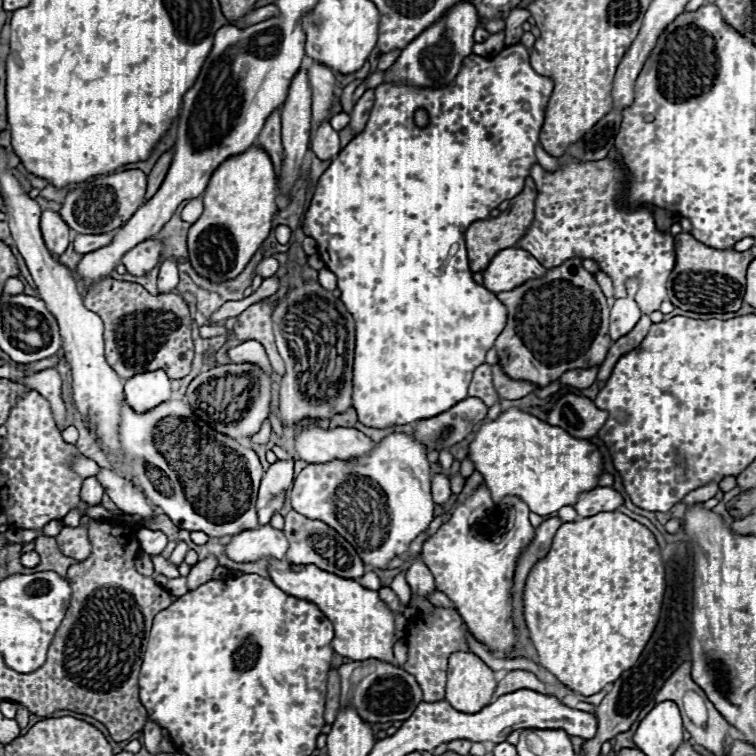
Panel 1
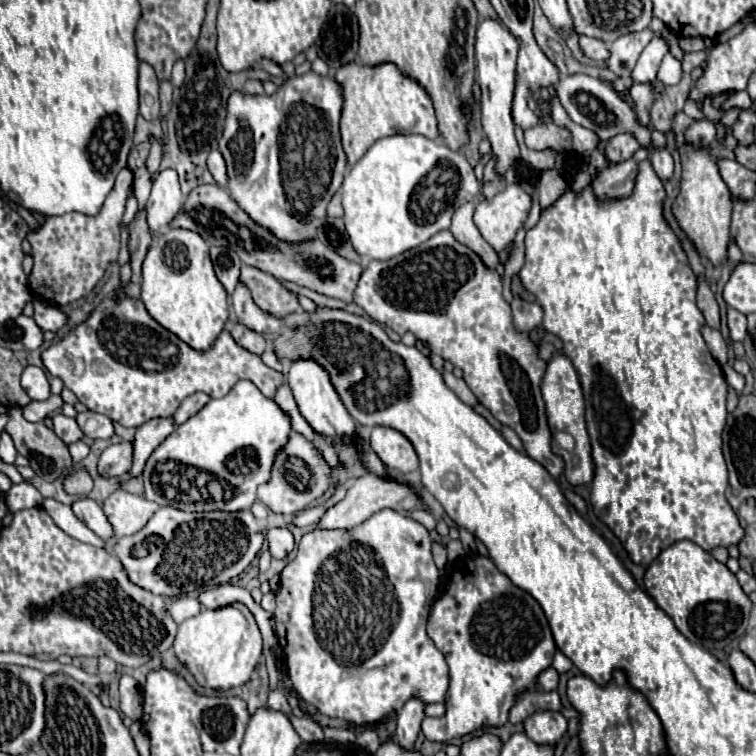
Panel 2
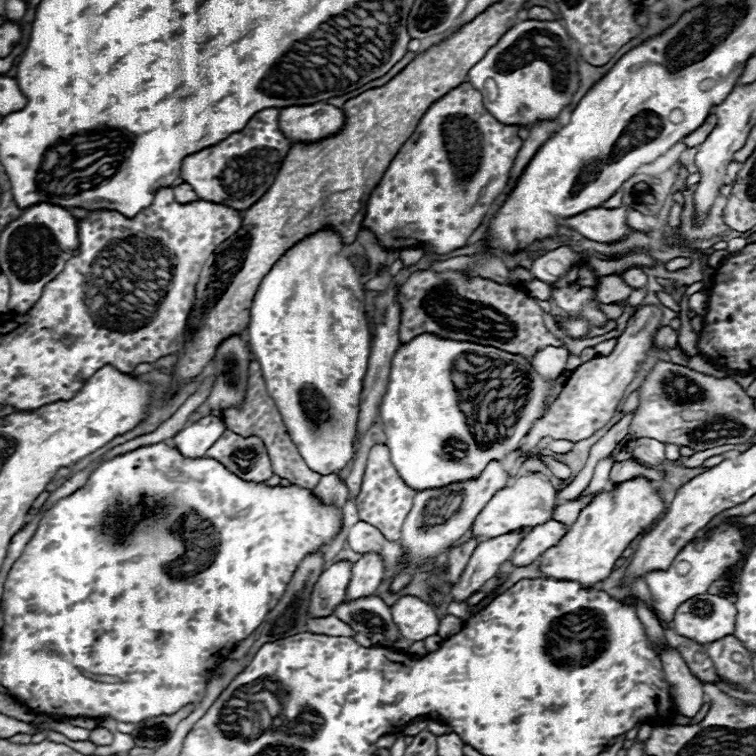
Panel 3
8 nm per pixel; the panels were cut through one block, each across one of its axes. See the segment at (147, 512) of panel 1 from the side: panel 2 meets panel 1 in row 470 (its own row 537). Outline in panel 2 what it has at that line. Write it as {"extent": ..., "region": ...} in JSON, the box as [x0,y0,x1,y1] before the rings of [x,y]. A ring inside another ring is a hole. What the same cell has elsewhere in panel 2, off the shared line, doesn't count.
{"extent":[72,498,114,540],"region":[[[80,498],[80,500],[74,502],[72,510],[74,510],[74,514],[76,514],[96,536],[100,536],[102,540],[114,538],[112,524],[108,524],[108,518],[104,516],[102,506],[98,506],[94,500],[90,500],[90,498]]]}

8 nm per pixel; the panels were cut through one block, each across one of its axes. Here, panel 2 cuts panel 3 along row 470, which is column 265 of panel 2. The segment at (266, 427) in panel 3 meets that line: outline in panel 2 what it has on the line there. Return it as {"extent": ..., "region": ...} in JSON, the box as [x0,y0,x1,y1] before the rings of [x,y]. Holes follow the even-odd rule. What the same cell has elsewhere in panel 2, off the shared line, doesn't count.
{"extent":[240,264,300,318],"region":[[[244,264],[240,280],[250,288],[256,306],[262,312],[268,312],[270,316],[284,318],[284,316],[288,316],[300,308],[296,294],[288,292],[280,284],[280,280],[276,280],[274,276],[266,274],[266,272],[260,272],[258,268]]]}

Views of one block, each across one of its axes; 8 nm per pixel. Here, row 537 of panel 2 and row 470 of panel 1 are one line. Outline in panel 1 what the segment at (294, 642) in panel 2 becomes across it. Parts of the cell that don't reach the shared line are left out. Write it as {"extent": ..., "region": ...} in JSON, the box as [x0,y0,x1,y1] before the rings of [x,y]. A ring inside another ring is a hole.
{"extent":[288,434,434,570],"region":[[[390,434],[368,456],[350,462],[308,464],[294,480],[288,502],[298,514],[322,520],[364,550],[366,558],[362,560],[368,570],[388,570],[388,562],[406,554],[416,536],[434,520],[430,478],[424,446],[408,434]]]}

